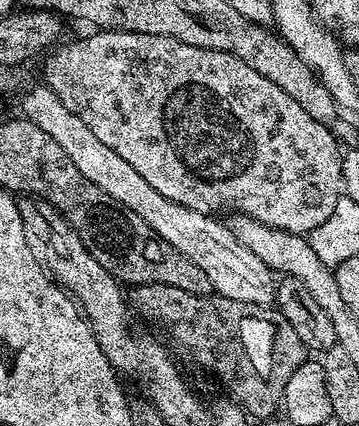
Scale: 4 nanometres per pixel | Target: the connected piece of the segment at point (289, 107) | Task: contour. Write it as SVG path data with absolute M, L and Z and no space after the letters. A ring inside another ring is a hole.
M97 30L92 34L94 36L85 36L74 44L62 43L44 57L44 60L46 59L44 87L50 88L59 98L59 102L63 102L63 106L67 106L71 114L78 116L87 125L87 130L91 130L91 134L99 138L99 142L111 146L111 150L115 150L115 154L119 154L119 158L123 158L123 162L127 162L139 174L139 178L143 178L148 185L155 186L155 190L163 194L163 198L206 214L217 214L220 208L234 208L232 210L234 213L250 216L253 220L284 232L298 234L308 234L311 230L315 230L315 226L321 226L331 216L331 210L335 210L335 202L339 202L343 194L341 182L343 148L337 145L338 137L331 129L311 118L311 114L307 114L307 110L303 110L303 106L299 106L299 102L295 102L295 98L291 98L287 90L279 90L279 86L275 86L271 78L263 78L259 70L247 66L247 62L232 56L229 52L187 46L187 42L179 42L175 38L159 34L104 30Z

